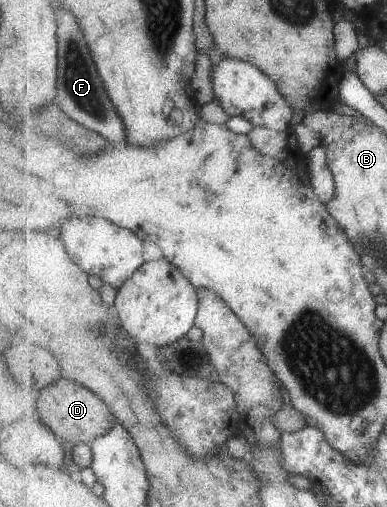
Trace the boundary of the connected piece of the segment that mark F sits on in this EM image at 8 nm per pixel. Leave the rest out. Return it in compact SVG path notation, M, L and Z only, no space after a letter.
M60 44L60 60L58 73L58 103L64 112L78 122L87 126L90 131L102 134L109 143L126 140L128 132L124 120L120 120L120 112L110 100L102 75L98 72L96 62L92 60L88 44Z

